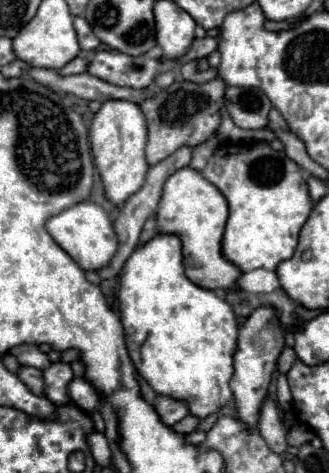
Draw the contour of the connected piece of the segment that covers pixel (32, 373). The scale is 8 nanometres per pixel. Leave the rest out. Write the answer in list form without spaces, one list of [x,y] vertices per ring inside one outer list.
[[[21,366],[19,368],[19,380],[35,394],[35,396],[43,396],[43,372],[37,368],[29,368],[29,366]]]

